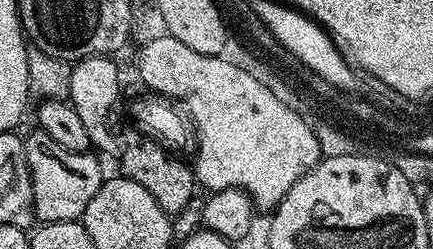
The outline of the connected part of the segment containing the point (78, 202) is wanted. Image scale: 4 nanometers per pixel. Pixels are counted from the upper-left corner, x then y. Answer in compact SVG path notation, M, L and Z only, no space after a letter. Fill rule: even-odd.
M33 129L32 135L24 138L26 164L30 164L30 180L34 184L34 212L41 223L75 222L83 219L86 204L94 200L94 192L106 180L106 173L100 167L92 152L75 154L70 148L62 148L42 129ZM64 162L76 162L76 170L71 170Z

